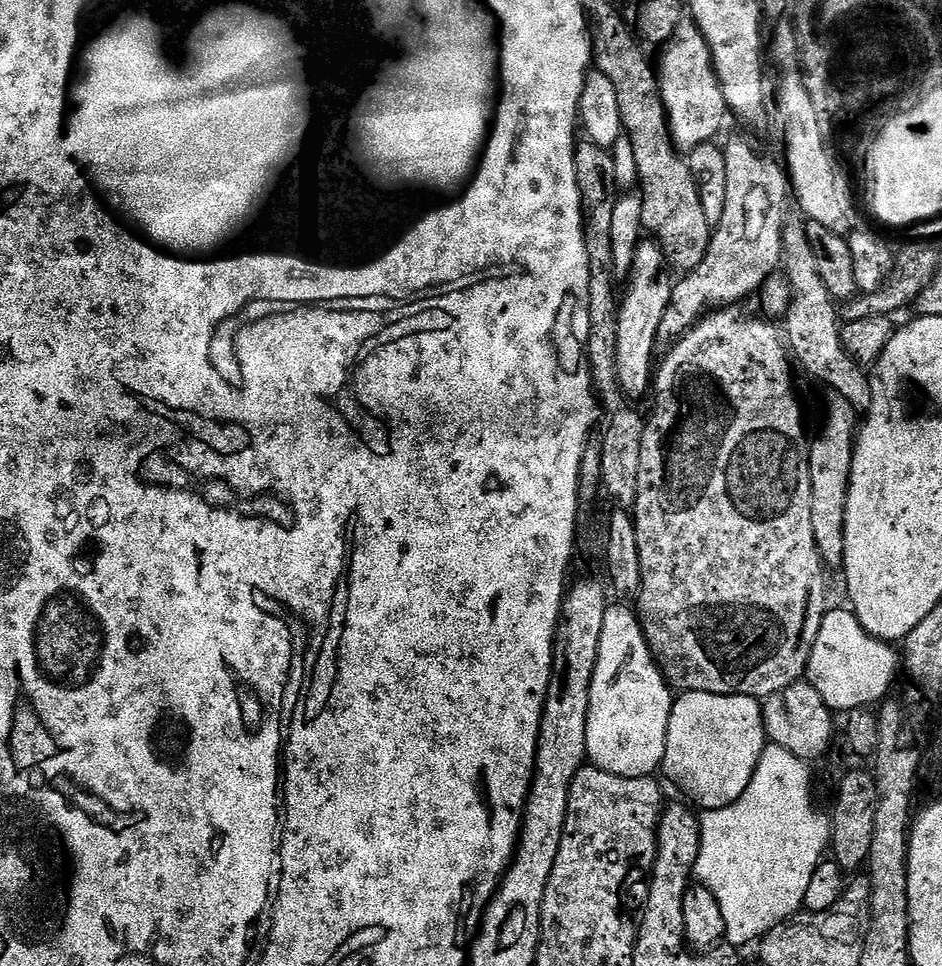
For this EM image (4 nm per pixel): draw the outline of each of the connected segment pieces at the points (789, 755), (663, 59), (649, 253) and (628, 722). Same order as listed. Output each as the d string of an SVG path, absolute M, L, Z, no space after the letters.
M769 743L758 758L750 786L730 806L713 808L700 816L700 849L694 873L695 879L711 890L722 906L726 918L726 940L733 948L755 945L774 926L804 908L806 890L814 870L825 859L830 848L832 829L827 815L816 812L812 805L812 772L809 761L798 758L790 750Z
M685 18L678 22L672 39L663 45L662 51L664 53L660 56L660 64L658 60L658 75L662 102L666 106L666 114L668 115L668 128L672 131L672 140L677 148L681 153L687 154L698 146L713 143L717 139L716 135L724 128L724 119L729 119L730 116L728 103L722 94L722 86L718 82L716 71L712 65L710 46L691 18Z
M642 240L635 251L632 268L627 282L628 288L625 296L621 297L617 319L616 342L616 368L618 382L626 398L637 402L648 390L651 389L654 378L654 350L658 327L669 308L672 289L674 287L671 269L659 244L652 240Z
M613 611L610 616L610 644L612 640L612 652L605 651L599 666L596 668L597 677L612 676L612 684L593 683L590 690L590 714L588 715L588 725L586 726L586 742L588 743L588 760L595 767L613 772L619 776L650 776L653 775L663 765L664 755L666 754L666 730L670 722L670 714L672 713L672 701L674 699L673 689L664 678L664 673L660 667L656 665L656 661L652 658L652 652L648 648L647 642L644 640L644 632L640 629L640 622L635 611L616 612Z

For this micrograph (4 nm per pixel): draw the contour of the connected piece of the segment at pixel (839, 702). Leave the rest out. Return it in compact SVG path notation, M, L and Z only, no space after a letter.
M844 608L825 611L806 673L807 683L822 694L822 702L836 714L879 705L896 680L896 668L898 672L897 649L895 652L891 643L871 636L860 625L855 612Z

